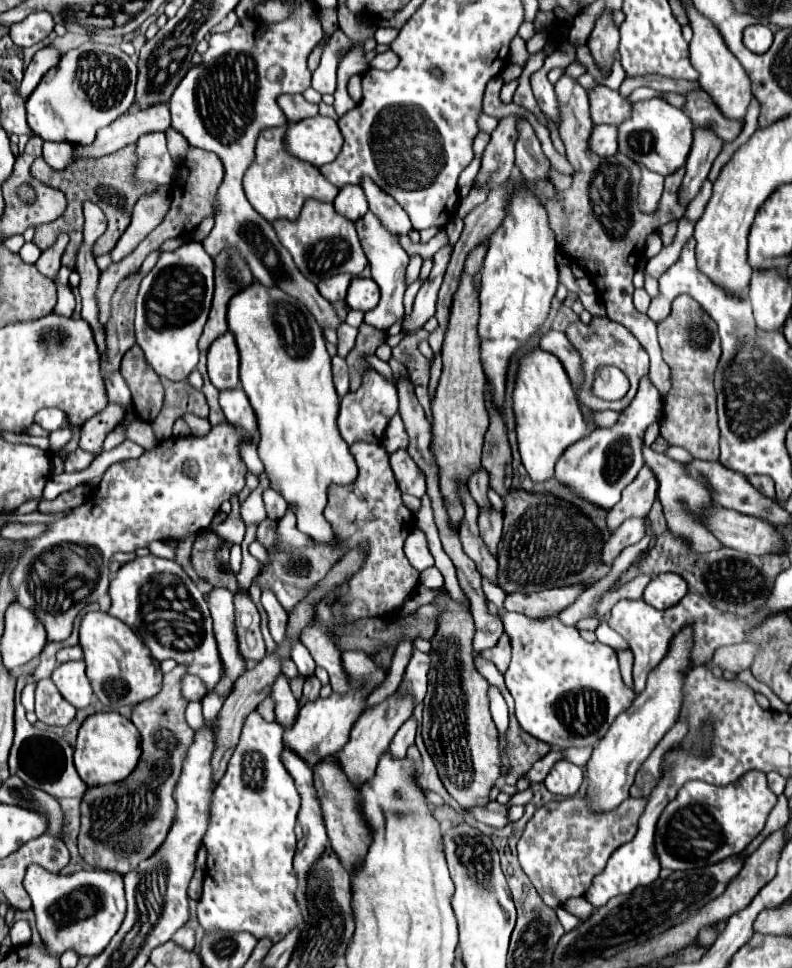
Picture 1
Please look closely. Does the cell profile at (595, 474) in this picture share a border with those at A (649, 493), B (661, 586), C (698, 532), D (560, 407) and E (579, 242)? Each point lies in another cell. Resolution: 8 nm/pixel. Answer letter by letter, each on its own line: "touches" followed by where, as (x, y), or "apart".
A: touches (624, 488)
B: apart
C: touches (641, 454)
D: touches (567, 448)
E: touches (655, 386)

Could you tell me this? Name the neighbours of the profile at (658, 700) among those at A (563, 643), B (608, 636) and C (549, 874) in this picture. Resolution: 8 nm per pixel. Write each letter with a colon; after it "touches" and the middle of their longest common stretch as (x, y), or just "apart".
A: touches (614, 721)
B: apart
C: touches (602, 811)

